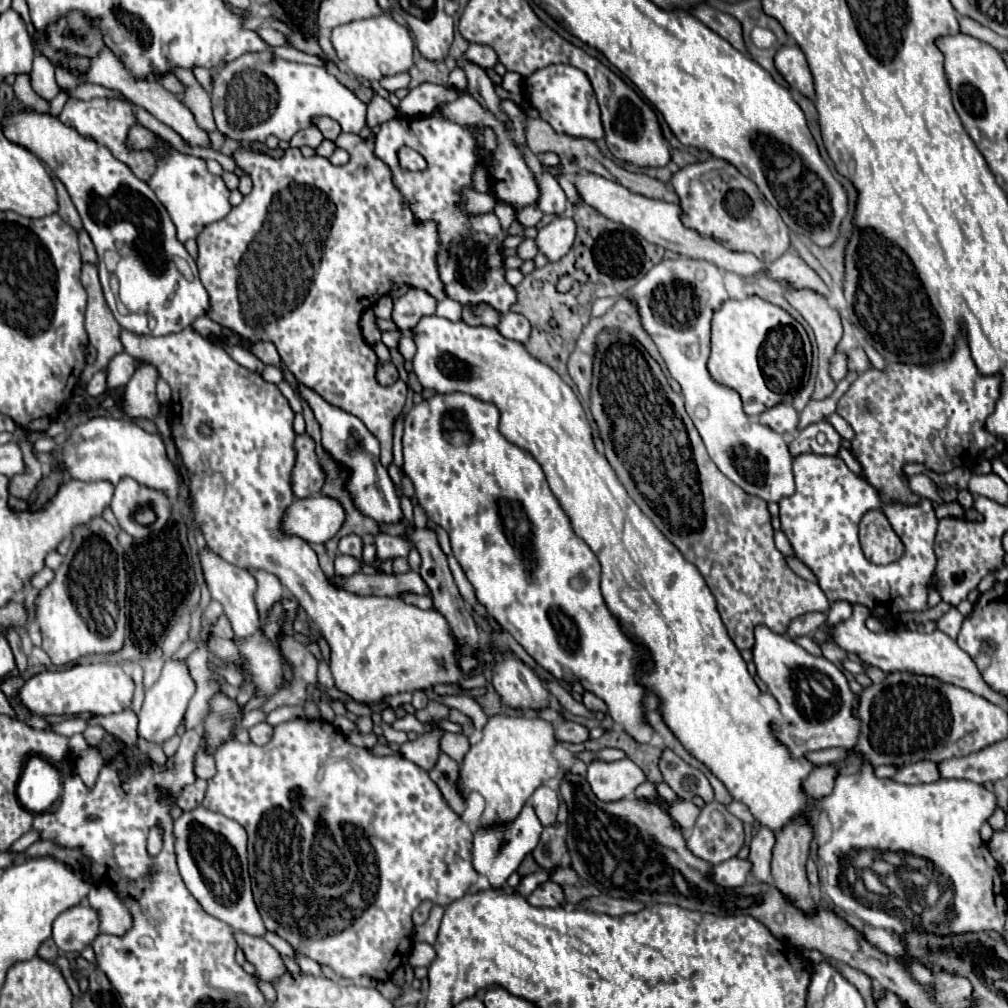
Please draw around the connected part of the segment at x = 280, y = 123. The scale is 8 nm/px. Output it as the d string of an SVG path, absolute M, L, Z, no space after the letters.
M244 54L236 58L236 62L224 66L214 80L212 110L218 132L236 142L264 142L270 134L278 136L278 140L290 140L298 130L312 126L310 118L316 114L338 120L344 132L360 134L366 126L366 104L358 100L346 86L336 82L332 74L320 66L284 62L280 58L272 58L272 54Z

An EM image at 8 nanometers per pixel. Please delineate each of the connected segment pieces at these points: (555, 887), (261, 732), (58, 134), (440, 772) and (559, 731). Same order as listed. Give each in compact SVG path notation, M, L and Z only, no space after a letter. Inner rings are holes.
M544 882L544 886L538 886L530 896L528 896L528 902L532 906L560 906L564 902L564 892L562 892L562 886L560 884L554 884L554 882Z
M260 722L260 724L252 726L248 732L250 732L250 738L254 744L266 744L272 738L274 726L270 726L268 722Z
M18 112L4 118L2 124L8 140L32 150L66 186L82 218L84 230L96 246L104 296L122 328L138 336L166 336L184 330L184 326L190 326L198 316L208 312L210 298L198 278L196 262L186 252L184 244L176 242L176 228L146 182L138 180L108 148L90 138L82 138L76 130L64 126L50 114ZM104 250L114 250L122 256L112 272L106 270ZM174 256L180 256L190 264L194 274L192 280L186 280L180 274L172 262ZM150 320L156 322L154 328L148 326Z
M440 754L436 766L430 770L430 778L438 786L438 790L442 792L446 804L458 816L462 816L462 812L466 808L466 800L464 800L464 796L462 796L462 792L458 788L458 778L460 778L458 764L448 754Z
M562 722L554 730L554 738L558 742L586 742L588 740L588 728L578 722Z

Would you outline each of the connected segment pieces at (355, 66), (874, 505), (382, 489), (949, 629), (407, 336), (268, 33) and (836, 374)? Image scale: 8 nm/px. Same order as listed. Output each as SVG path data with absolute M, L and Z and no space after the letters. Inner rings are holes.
M384 14L380 18L354 20L354 22L336 26L332 30L330 40L336 50L336 56L348 68L348 72L366 80L380 80L384 76L394 76L410 70L414 64L414 58L412 58L414 40L410 38L408 30L402 28L390 14Z
M801 454L793 459L792 470L796 478L796 494L780 500L782 532L786 532L796 556L818 576L818 584L826 598L830 602L846 600L850 604L866 604L872 614L882 620L894 620L906 610L926 610L926 584L936 566L934 536L938 526L930 500L922 498L920 506L886 506L878 492L872 490L864 478L850 472L838 456ZM868 510L882 510L894 532L904 540L906 554L888 566L868 562L860 548L858 524Z
M300 386L298 394L312 406L316 420L322 426L322 444L324 448L344 466L352 470L348 478L348 490L354 496L356 506L360 508L362 514L386 522L386 524L396 524L402 518L400 510L400 498L396 496L394 482L390 480L386 468L380 464L380 444L374 438L374 434L352 414L344 414L344 410L336 410L336 406L328 406L318 394L312 394L312 390Z
M950 608L946 614L942 614L942 616L936 620L936 628L938 628L940 632L948 634L950 638L956 638L958 632L960 632L962 620L964 620L964 616L962 616L956 608Z
M402 332L402 338L398 342L398 350L404 356L404 360L412 360L416 354L416 344L412 342L412 334L410 332Z
M260 28L258 34L260 34L266 42L272 42L274 46L286 46L284 36L282 36L278 30L274 30L274 28Z
M836 352L836 354L832 356L832 362L830 362L830 374L832 374L832 378L834 378L836 382L842 380L842 378L848 374L848 358L846 358L846 354Z

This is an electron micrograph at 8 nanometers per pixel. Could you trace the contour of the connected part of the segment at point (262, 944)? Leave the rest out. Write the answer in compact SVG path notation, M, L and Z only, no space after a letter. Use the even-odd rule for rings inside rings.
M236 932L236 942L244 950L246 960L254 964L256 974L262 980L274 982L276 978L286 974L286 966L284 966L282 956L264 938L252 938L250 934Z

